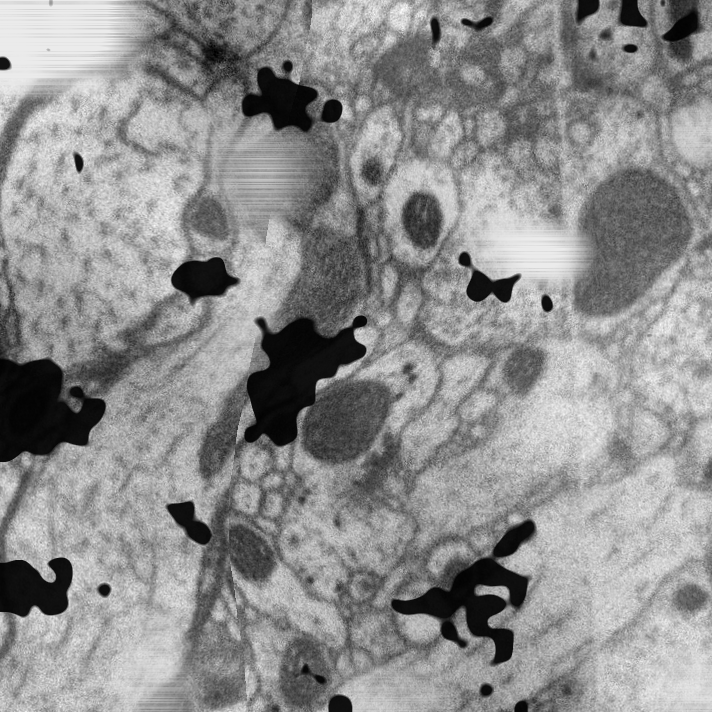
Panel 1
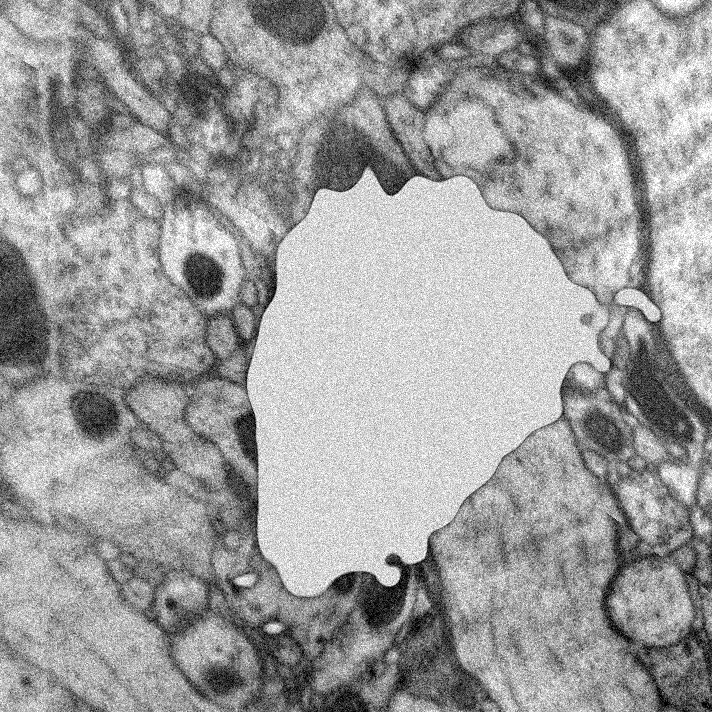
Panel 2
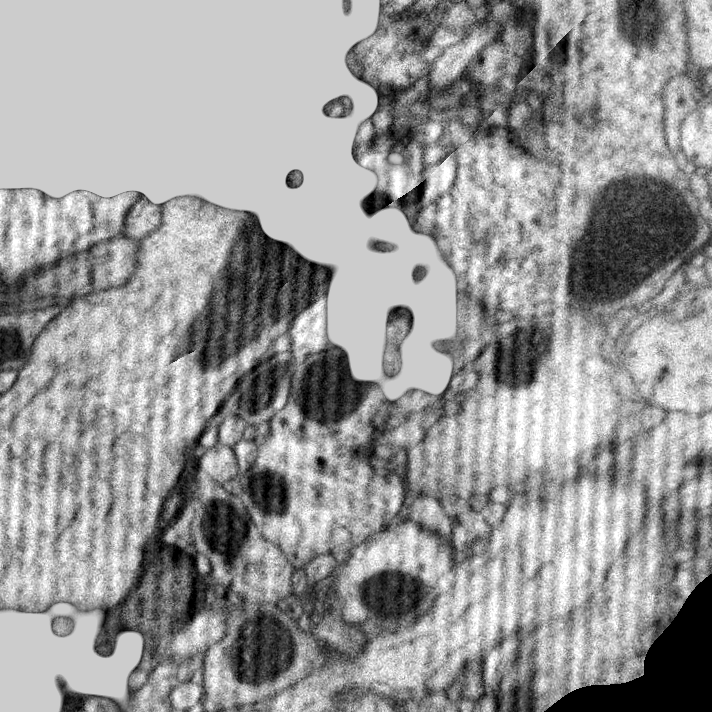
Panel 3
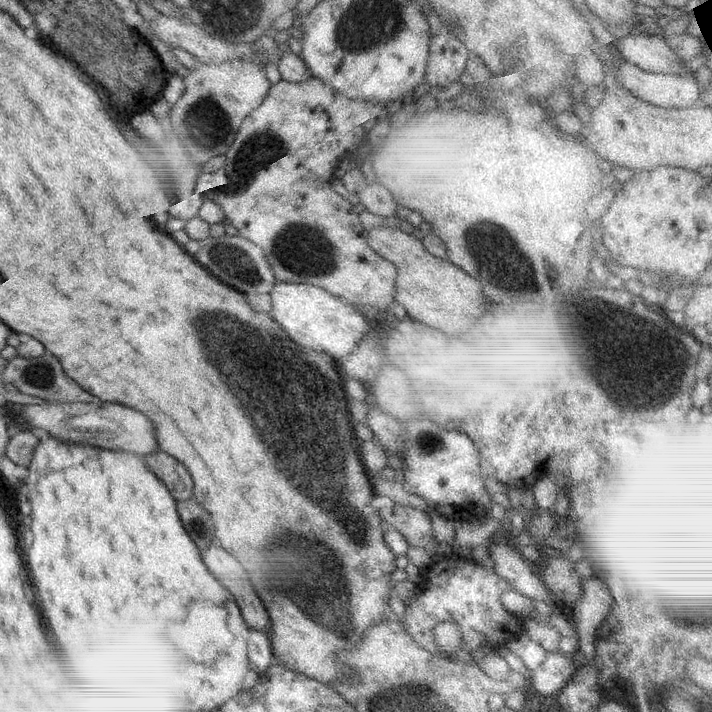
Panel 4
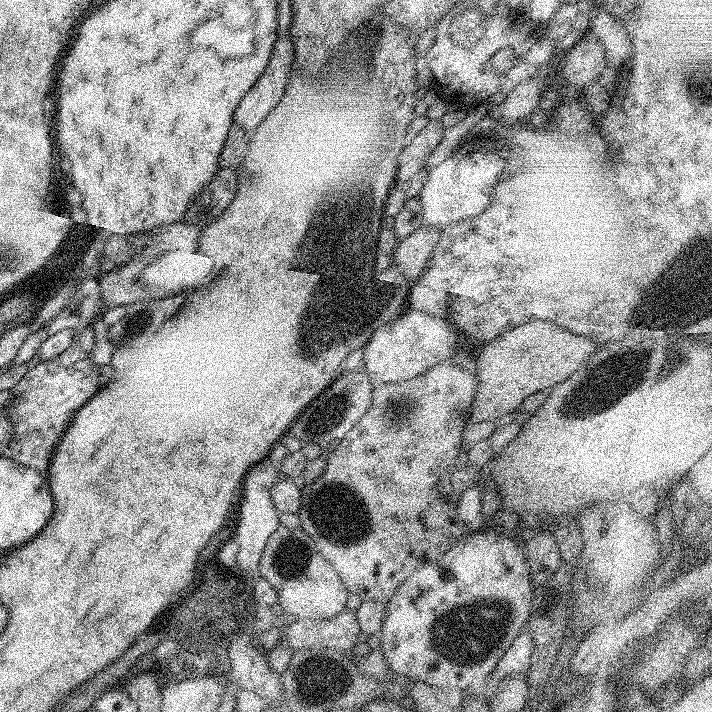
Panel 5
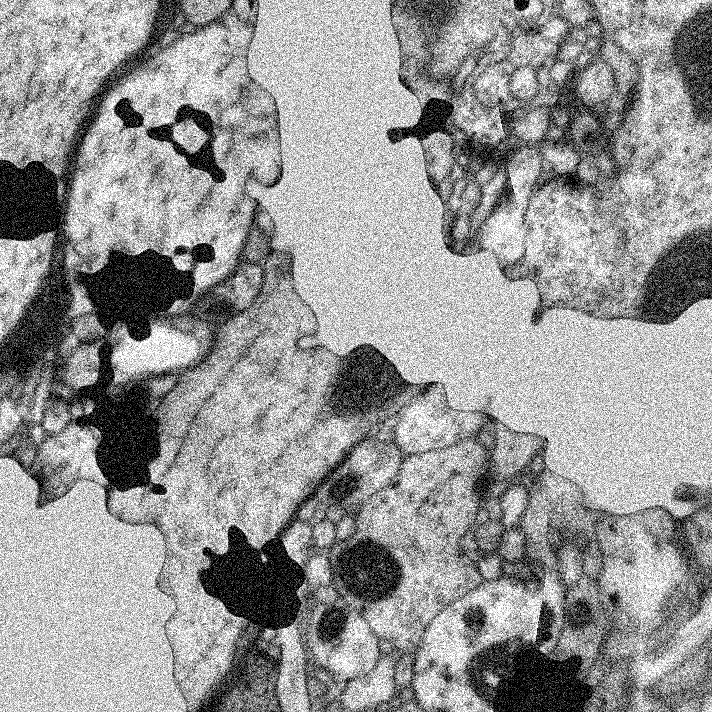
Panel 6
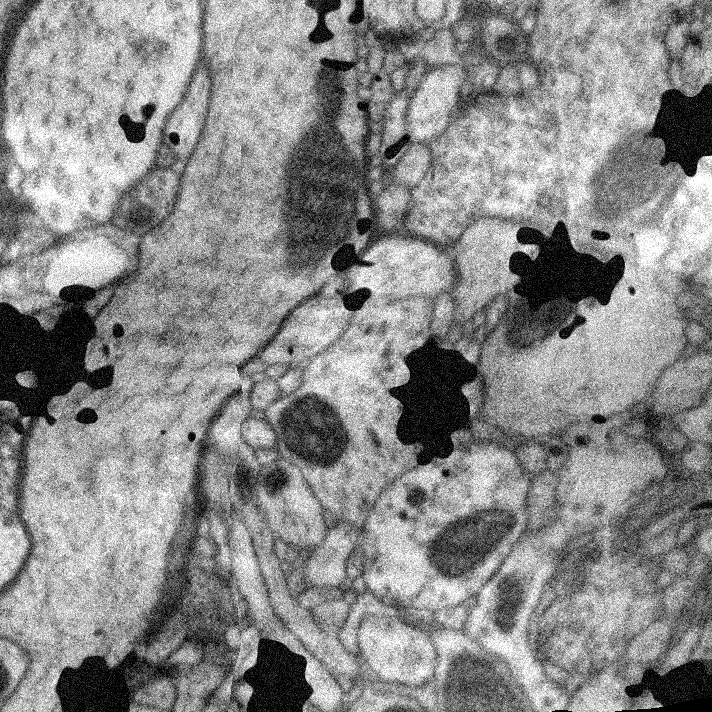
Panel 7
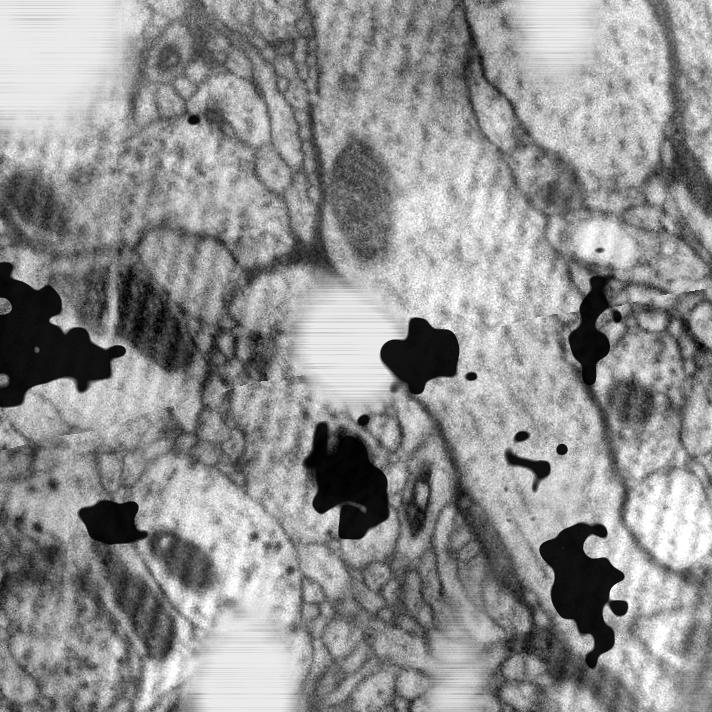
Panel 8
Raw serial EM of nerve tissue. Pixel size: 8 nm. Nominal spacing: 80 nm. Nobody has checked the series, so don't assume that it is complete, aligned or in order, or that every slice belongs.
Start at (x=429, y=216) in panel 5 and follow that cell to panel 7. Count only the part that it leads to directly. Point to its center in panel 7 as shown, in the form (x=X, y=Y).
(x=430, y=114)

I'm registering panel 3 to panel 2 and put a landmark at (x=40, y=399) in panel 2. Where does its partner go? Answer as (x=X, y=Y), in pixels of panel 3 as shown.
(x=572, y=338)

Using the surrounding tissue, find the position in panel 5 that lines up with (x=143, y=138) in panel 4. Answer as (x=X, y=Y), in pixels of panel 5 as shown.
(x=225, y=544)

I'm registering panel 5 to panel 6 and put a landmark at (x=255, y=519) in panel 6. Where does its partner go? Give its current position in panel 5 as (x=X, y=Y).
(x=231, y=444)

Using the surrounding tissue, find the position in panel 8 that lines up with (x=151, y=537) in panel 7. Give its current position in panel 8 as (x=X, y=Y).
(x=507, y=525)

